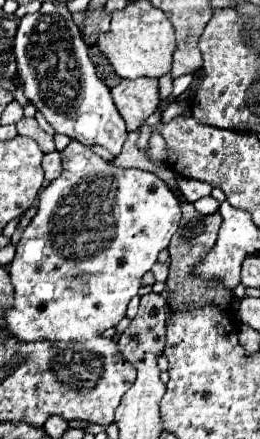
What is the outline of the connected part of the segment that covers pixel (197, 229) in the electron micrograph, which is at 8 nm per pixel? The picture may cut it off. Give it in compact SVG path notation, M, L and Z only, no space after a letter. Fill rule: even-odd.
M177 196L181 202L181 210L183 210L183 218L179 222L179 230L175 232L175 236L171 238L169 244L169 276L167 276L167 308L171 312L175 310L185 310L191 306L205 306L207 302L213 302L215 306L225 306L231 312L235 312L239 308L239 298L229 292L223 282L219 282L217 278L213 280L203 280L199 278L199 274L195 274L195 266L205 258L205 254L209 250L213 250L215 242L217 242L217 230L221 226L221 216L219 212L211 214L211 216L203 216L199 214L191 202L187 202L183 196Z

